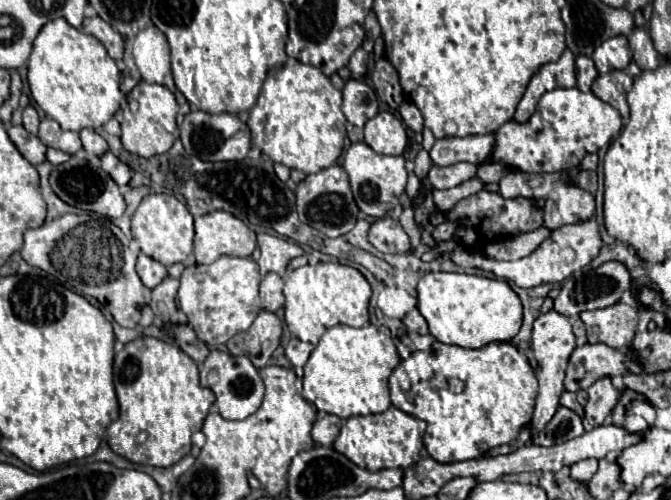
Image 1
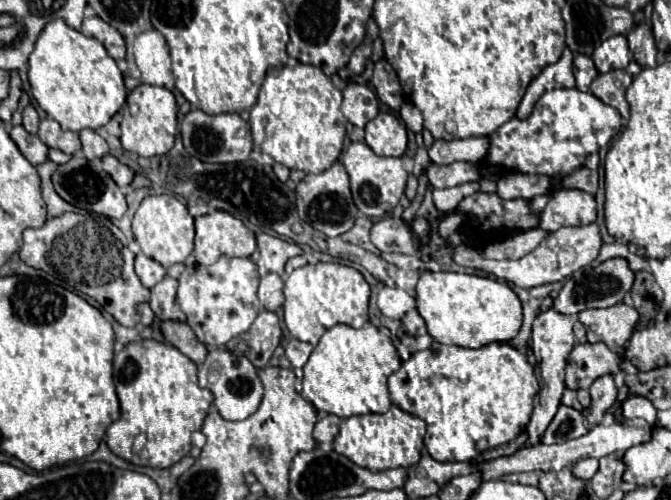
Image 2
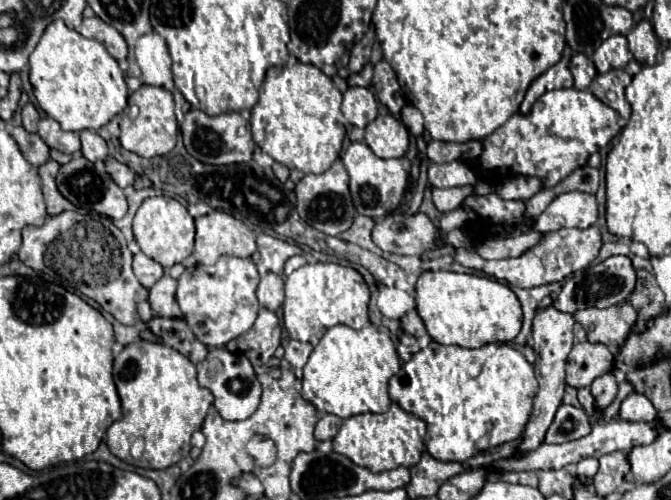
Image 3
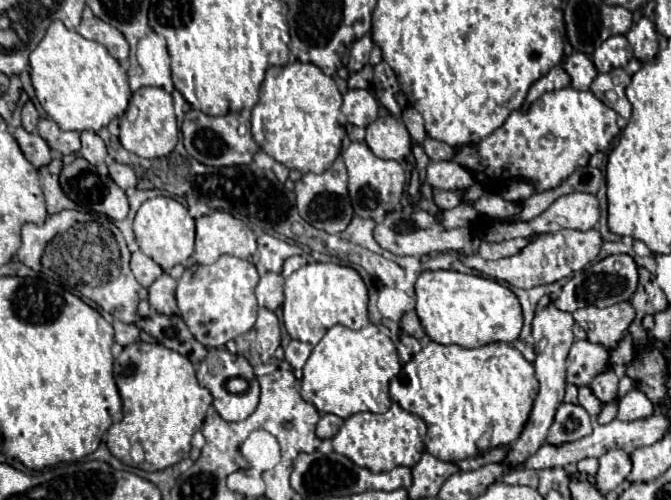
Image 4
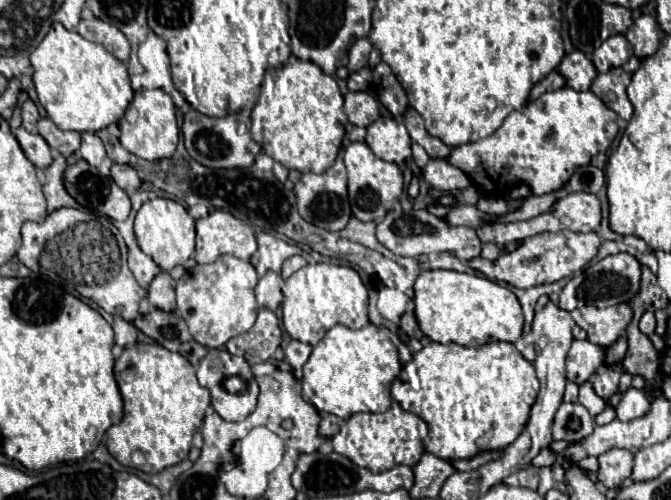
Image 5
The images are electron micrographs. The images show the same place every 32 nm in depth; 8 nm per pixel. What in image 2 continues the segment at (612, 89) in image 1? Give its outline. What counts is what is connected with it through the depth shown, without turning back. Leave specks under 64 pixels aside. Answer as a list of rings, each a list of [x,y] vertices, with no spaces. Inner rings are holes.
[[[612,70],[606,74],[598,74],[598,78],[590,84],[590,92],[598,96],[604,104],[616,108],[622,118],[630,116],[630,106],[624,98],[626,88],[630,86],[632,76],[626,70]]]

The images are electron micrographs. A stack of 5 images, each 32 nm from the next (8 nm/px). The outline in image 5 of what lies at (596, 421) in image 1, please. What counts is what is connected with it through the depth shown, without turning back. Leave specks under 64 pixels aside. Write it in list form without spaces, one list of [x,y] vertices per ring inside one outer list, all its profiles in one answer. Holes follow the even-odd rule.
[[[608,366],[608,368],[604,368],[602,372],[596,374],[592,386],[594,386],[598,396],[608,400],[618,390],[618,380],[620,380],[620,372],[614,366]]]

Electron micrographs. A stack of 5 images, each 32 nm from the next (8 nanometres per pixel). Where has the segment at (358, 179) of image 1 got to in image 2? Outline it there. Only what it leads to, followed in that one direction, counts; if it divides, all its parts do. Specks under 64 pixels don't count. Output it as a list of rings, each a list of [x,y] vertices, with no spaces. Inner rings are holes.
[[[352,142],[340,160],[350,176],[350,190],[354,204],[364,216],[380,220],[396,208],[406,188],[406,170],[400,158],[382,158],[376,156],[366,142]]]

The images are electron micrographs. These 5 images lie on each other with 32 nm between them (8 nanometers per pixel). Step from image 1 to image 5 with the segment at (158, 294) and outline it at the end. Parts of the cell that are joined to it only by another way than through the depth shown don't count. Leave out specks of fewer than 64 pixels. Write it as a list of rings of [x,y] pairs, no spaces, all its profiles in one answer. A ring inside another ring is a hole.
[[[166,272],[156,274],[154,280],[148,286],[150,306],[152,308],[160,308],[160,310],[176,310],[174,288],[176,288],[176,282]]]

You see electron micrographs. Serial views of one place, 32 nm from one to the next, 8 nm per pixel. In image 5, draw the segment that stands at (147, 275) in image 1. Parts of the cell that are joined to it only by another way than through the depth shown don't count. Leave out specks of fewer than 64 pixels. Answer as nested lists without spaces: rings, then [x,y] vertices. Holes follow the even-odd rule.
[[[130,248],[128,250],[128,266],[130,266],[136,282],[142,288],[148,288],[150,280],[160,272],[156,262],[150,256],[146,256],[140,248]]]

